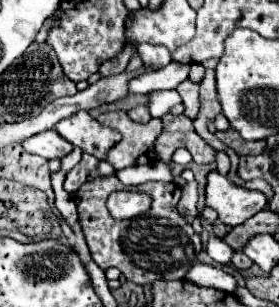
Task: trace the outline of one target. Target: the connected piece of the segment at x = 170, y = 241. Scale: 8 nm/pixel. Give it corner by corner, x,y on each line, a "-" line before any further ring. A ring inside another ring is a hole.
95,177
85,181
73,197
95,263
101,269
117,267
129,281
137,285
153,283
155,279
185,279
187,271
197,263
201,239
177,213
181,189
173,183
149,181
140,187
140,191
149,191
149,195
153,195
153,203
147,213
149,217
143,217
141,221
115,221
107,211
106,201
113,191
124,189
126,187
119,183
117,177

